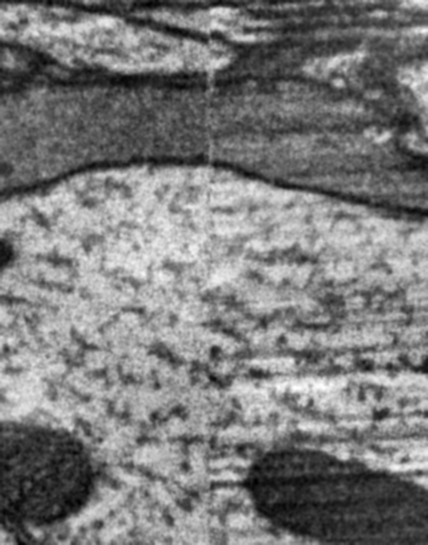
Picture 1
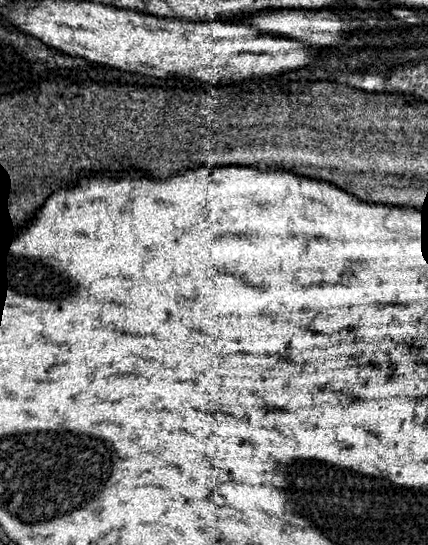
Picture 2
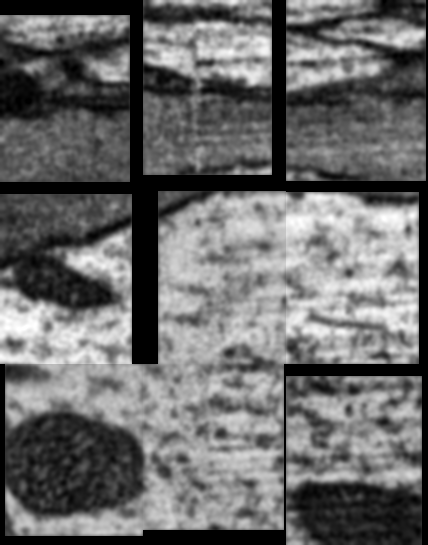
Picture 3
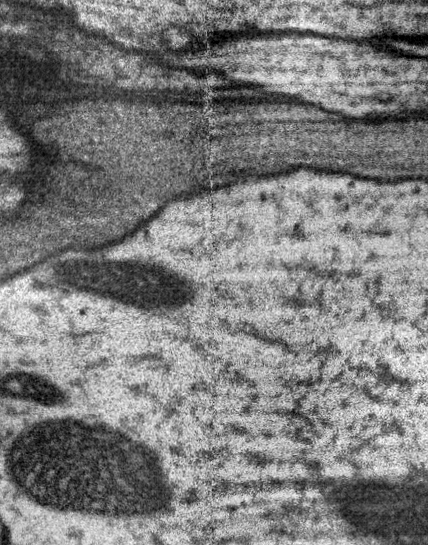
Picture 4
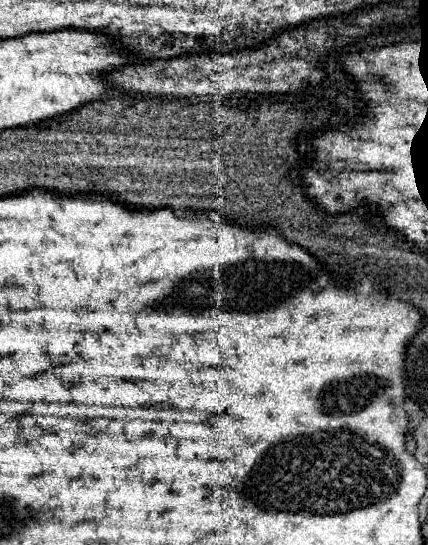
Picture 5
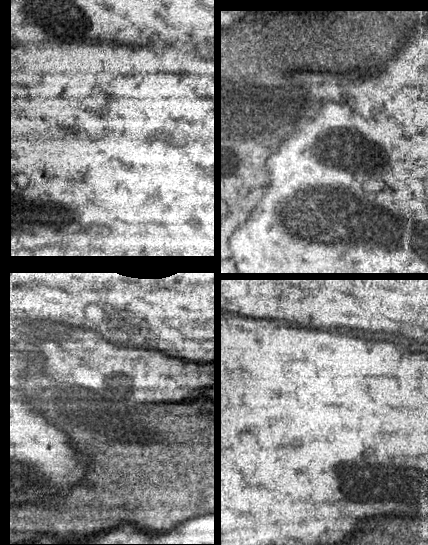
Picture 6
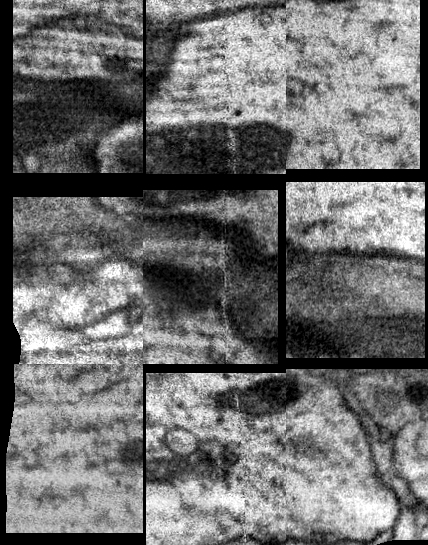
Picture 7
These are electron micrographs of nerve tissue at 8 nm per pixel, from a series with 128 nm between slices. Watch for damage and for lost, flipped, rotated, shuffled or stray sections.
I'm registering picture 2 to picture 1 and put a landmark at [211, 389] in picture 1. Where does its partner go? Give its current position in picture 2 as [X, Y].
[219, 388]

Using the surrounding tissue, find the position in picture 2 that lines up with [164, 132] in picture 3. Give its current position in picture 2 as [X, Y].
[174, 136]

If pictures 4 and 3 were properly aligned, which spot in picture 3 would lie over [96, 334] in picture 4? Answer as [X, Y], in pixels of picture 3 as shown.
[88, 347]

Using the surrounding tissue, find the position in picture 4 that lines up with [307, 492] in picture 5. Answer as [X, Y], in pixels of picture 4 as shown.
[122, 492]

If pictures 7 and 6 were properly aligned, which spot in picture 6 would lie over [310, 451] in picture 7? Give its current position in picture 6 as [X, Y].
[337, 220]

